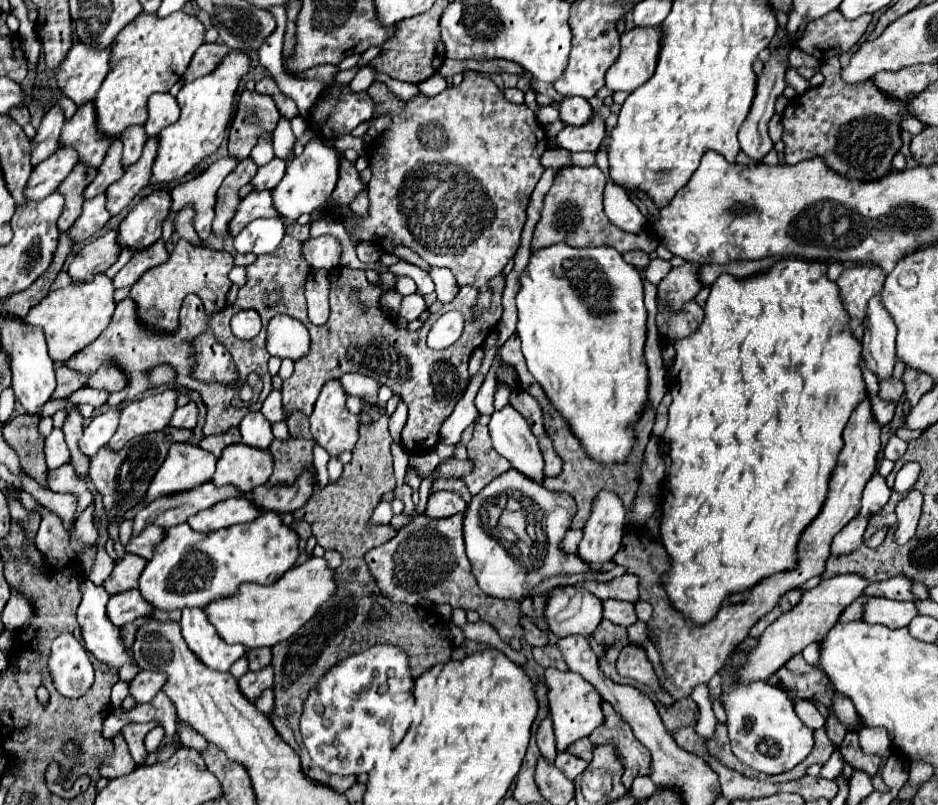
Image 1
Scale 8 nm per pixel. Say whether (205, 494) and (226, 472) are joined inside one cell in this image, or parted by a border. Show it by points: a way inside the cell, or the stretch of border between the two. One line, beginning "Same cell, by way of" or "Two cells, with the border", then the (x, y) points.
Two cells, with the border (212, 480), (213, 484), (216, 484), (217, 486), (232, 484), (236, 485), (236, 487), (240, 491), (251, 492)

